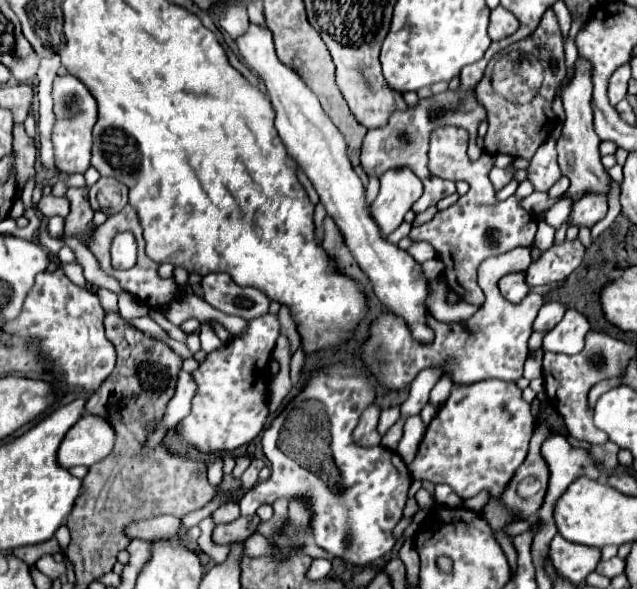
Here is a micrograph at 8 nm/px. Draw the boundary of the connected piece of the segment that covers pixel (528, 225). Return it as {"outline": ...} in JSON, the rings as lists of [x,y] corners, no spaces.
{"outline":[[[456,126],[437,127],[431,133],[431,143],[429,143],[429,169],[433,175],[441,179],[451,179],[451,181],[467,181],[469,191],[467,195],[459,197],[455,205],[451,205],[445,211],[439,211],[429,223],[413,227],[409,233],[409,239],[413,243],[429,243],[433,245],[437,257],[443,261],[445,269],[441,273],[441,279],[447,283],[449,277],[455,277],[457,283],[463,287],[463,299],[473,305],[483,303],[483,291],[477,285],[477,267],[483,259],[491,255],[499,255],[505,251],[511,251],[515,247],[531,247],[533,237],[537,231],[537,217],[527,213],[521,205],[519,199],[513,195],[505,201],[499,201],[495,197],[493,185],[489,181],[489,171],[493,167],[491,155],[483,153],[481,159],[469,161],[467,147],[469,135],[466,130]]]}

